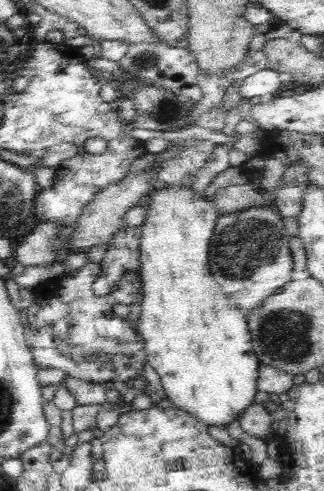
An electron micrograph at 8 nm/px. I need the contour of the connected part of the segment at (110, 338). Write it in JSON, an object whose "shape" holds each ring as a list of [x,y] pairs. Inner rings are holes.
{"shape":[[[87,262],[74,277],[60,278],[60,284],[52,286],[52,296],[35,298],[29,308],[18,310],[18,321],[22,324],[26,344],[30,345],[28,350],[40,370],[56,368],[60,376],[92,384],[126,383],[144,374],[147,359],[142,351],[138,354],[134,344],[142,344],[141,338],[130,320],[116,316],[112,310],[116,304],[132,304],[141,294],[143,285],[139,272],[129,273],[112,295],[96,296],[93,285],[100,272],[100,264]],[[132,344],[134,350],[128,350]]]}

